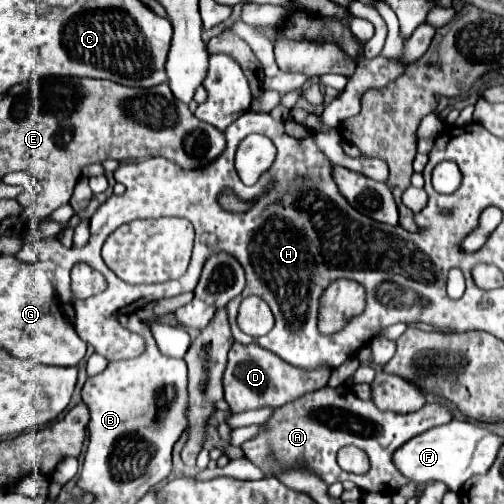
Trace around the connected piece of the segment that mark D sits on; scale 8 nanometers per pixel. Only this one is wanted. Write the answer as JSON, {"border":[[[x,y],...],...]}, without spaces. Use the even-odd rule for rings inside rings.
{"border":[[[238,342],[232,344],[228,352],[228,366],[224,372],[224,398],[230,406],[230,412],[244,412],[244,410],[256,410],[256,408],[278,408],[284,406],[300,394],[318,390],[320,386],[328,384],[328,378],[332,374],[332,366],[320,366],[318,370],[302,370],[288,362],[284,362],[280,356],[276,356],[270,350],[264,350],[256,342],[242,346]]]}

